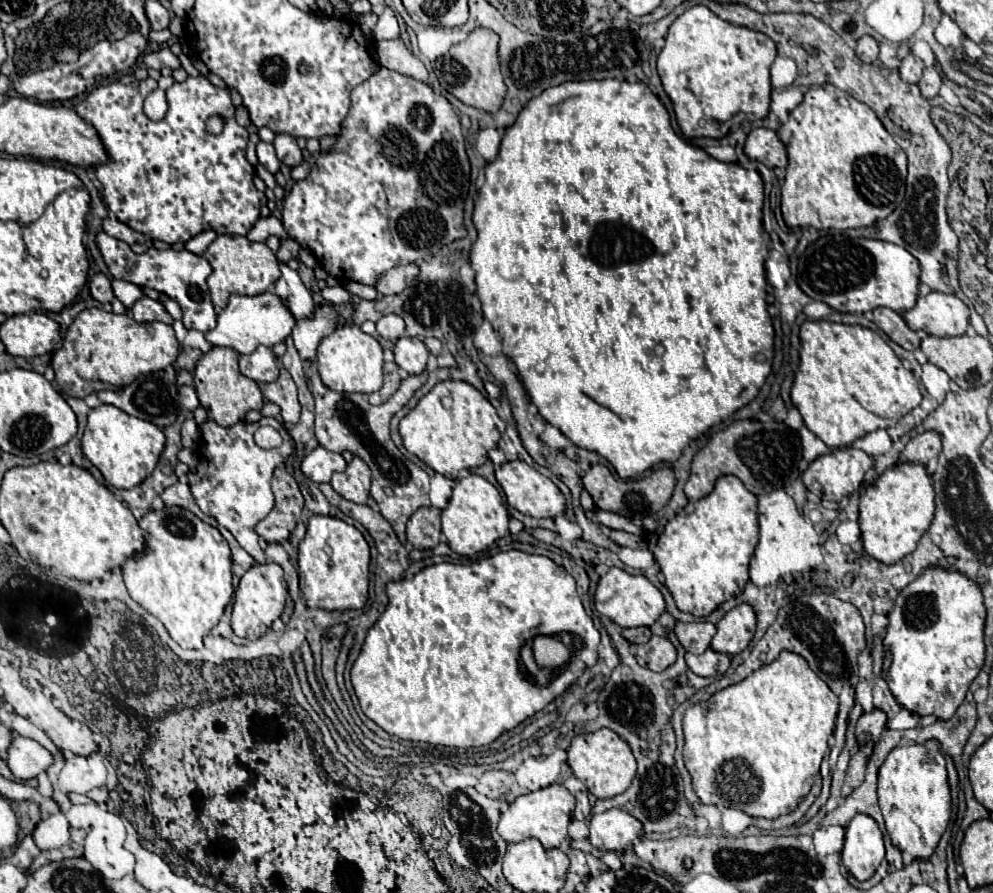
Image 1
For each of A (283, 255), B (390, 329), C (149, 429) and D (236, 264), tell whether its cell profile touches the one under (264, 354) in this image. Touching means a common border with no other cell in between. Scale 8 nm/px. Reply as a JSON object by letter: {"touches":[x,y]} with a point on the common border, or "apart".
{"A":"apart","B":"apart","C":"apart","D":"apart"}

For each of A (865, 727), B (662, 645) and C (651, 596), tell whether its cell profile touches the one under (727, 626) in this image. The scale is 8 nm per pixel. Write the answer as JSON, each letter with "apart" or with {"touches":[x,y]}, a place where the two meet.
{"A":"apart","B":"apart","C":"apart"}

